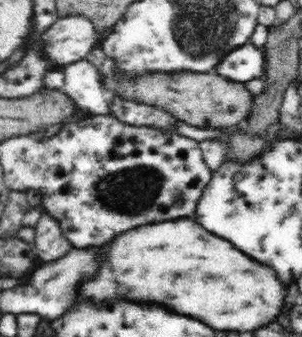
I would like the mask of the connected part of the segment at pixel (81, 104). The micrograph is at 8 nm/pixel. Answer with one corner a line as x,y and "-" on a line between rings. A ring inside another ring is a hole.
86,59
66,65
62,91
72,98
82,114
112,116
98,71
98,66
86,62

